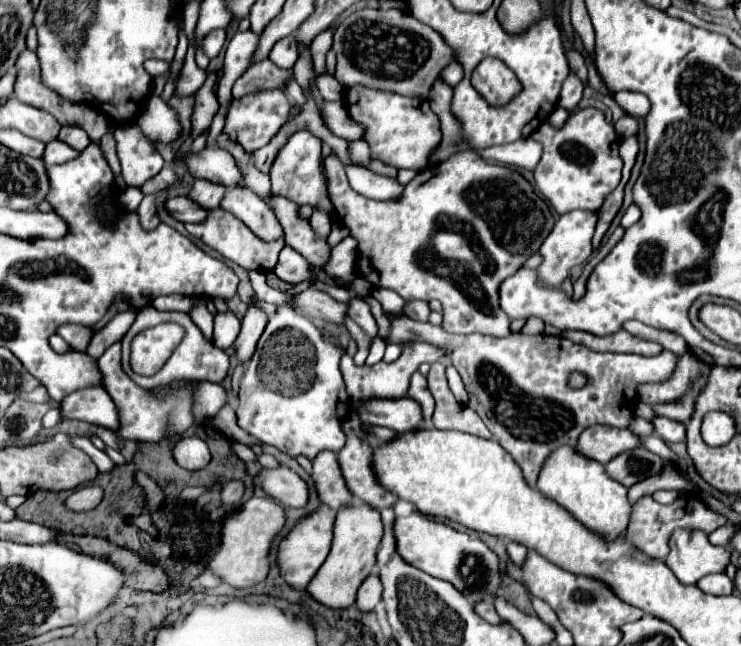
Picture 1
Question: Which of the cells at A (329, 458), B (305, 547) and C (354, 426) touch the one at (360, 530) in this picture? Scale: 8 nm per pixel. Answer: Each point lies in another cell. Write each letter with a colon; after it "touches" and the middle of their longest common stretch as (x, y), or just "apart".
A: touches (344, 505)
B: touches (328, 551)
C: touches (367, 504)

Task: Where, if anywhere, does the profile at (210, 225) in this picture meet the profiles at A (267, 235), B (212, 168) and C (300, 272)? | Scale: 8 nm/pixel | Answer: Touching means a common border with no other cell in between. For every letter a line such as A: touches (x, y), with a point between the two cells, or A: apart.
A: touches (248, 226)
B: apart
C: touches (277, 257)

